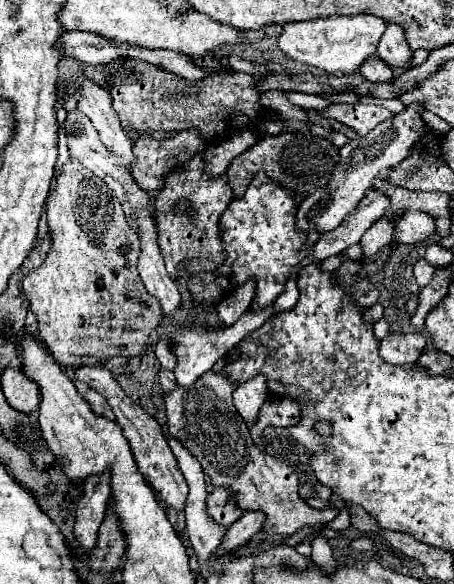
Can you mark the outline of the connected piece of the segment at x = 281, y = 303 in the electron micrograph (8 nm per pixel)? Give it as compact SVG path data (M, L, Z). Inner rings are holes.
M291 274L289 282L287 282L287 290L275 300L275 312L279 310L291 310L291 306L297 304L297 284L295 284L295 274Z

